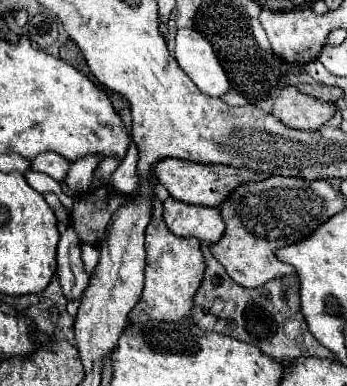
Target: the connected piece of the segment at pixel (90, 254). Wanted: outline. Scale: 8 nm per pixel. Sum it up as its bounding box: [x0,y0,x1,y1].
[80,243,100,273]

